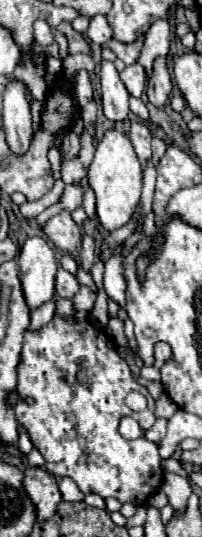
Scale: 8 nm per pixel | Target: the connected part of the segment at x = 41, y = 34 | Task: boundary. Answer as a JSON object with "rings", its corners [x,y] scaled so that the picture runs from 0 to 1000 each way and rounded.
{"rings":[[[178,37],[168,41],[168,71],[198,86],[248,86],[267,78],[267,63],[257,63],[257,52],[228,37]]]}

